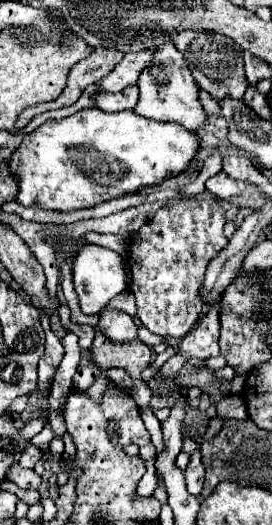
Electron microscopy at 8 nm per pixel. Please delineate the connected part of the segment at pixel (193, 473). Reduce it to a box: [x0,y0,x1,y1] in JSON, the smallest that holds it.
[186,450,204,496]

